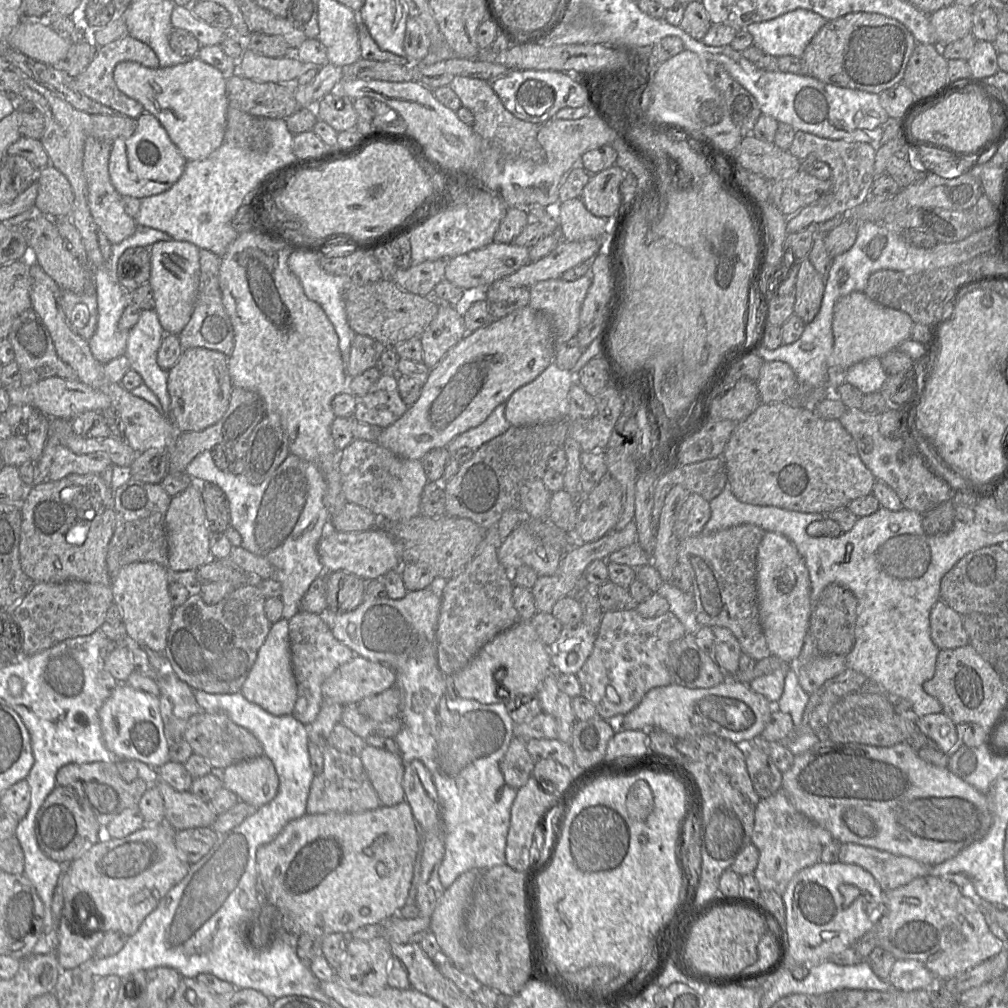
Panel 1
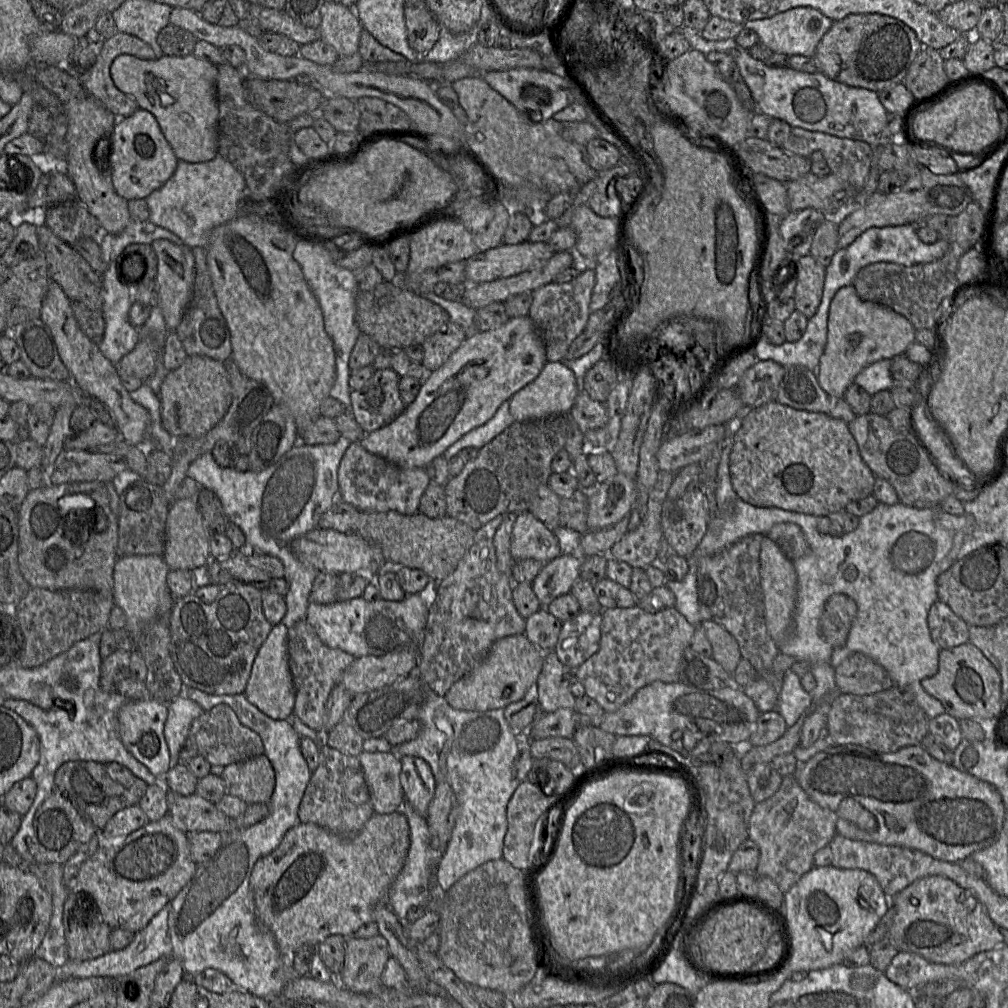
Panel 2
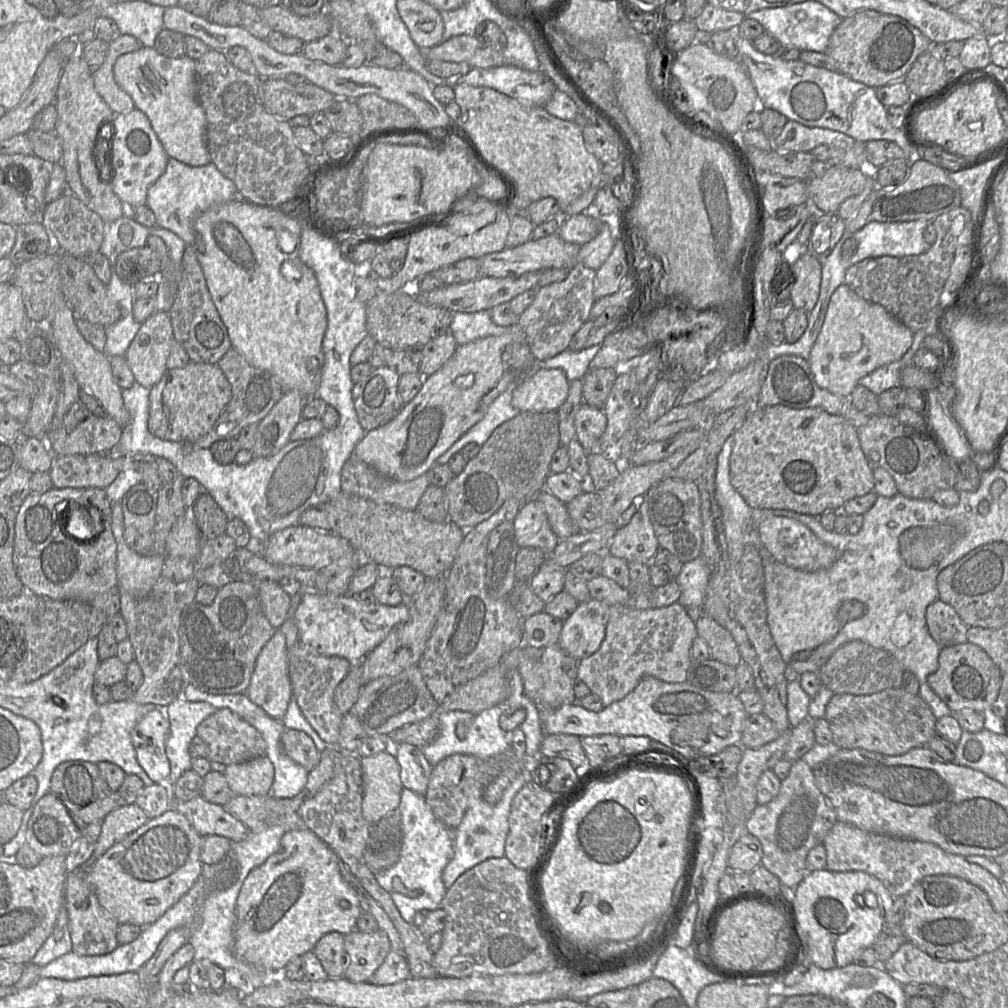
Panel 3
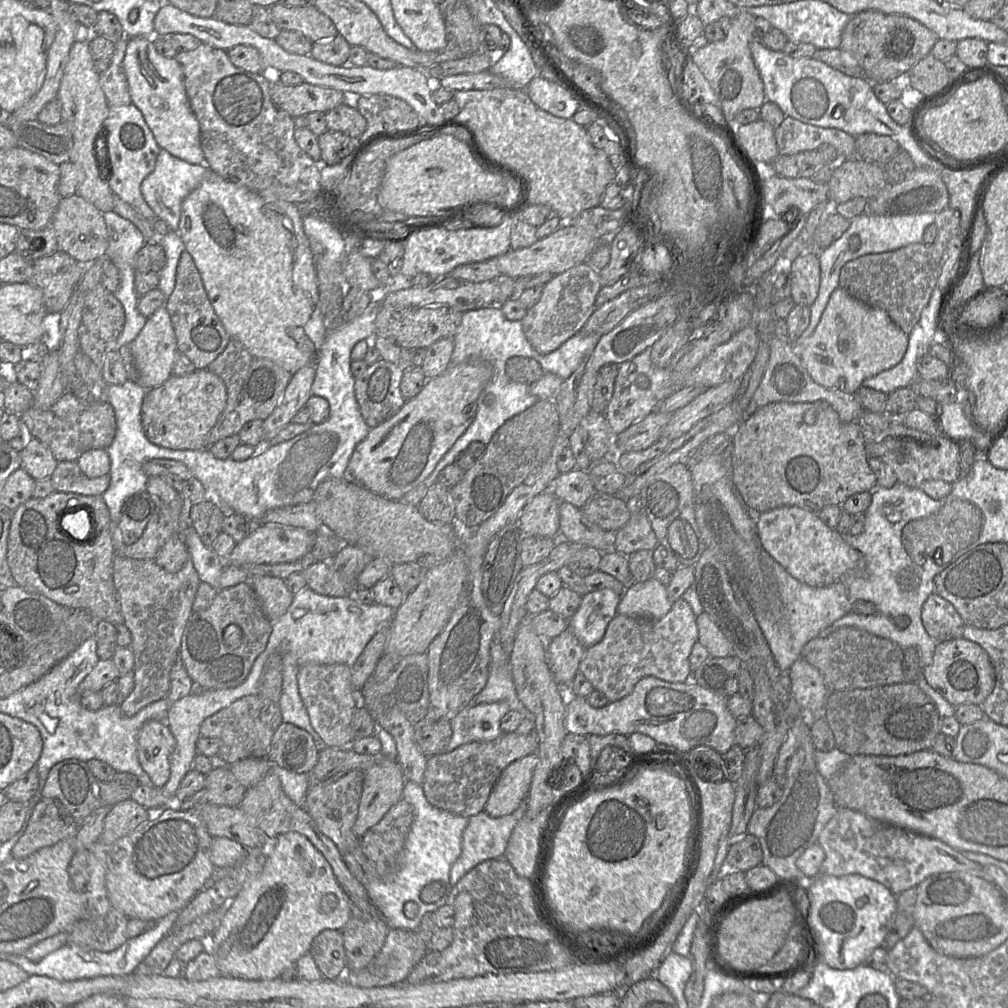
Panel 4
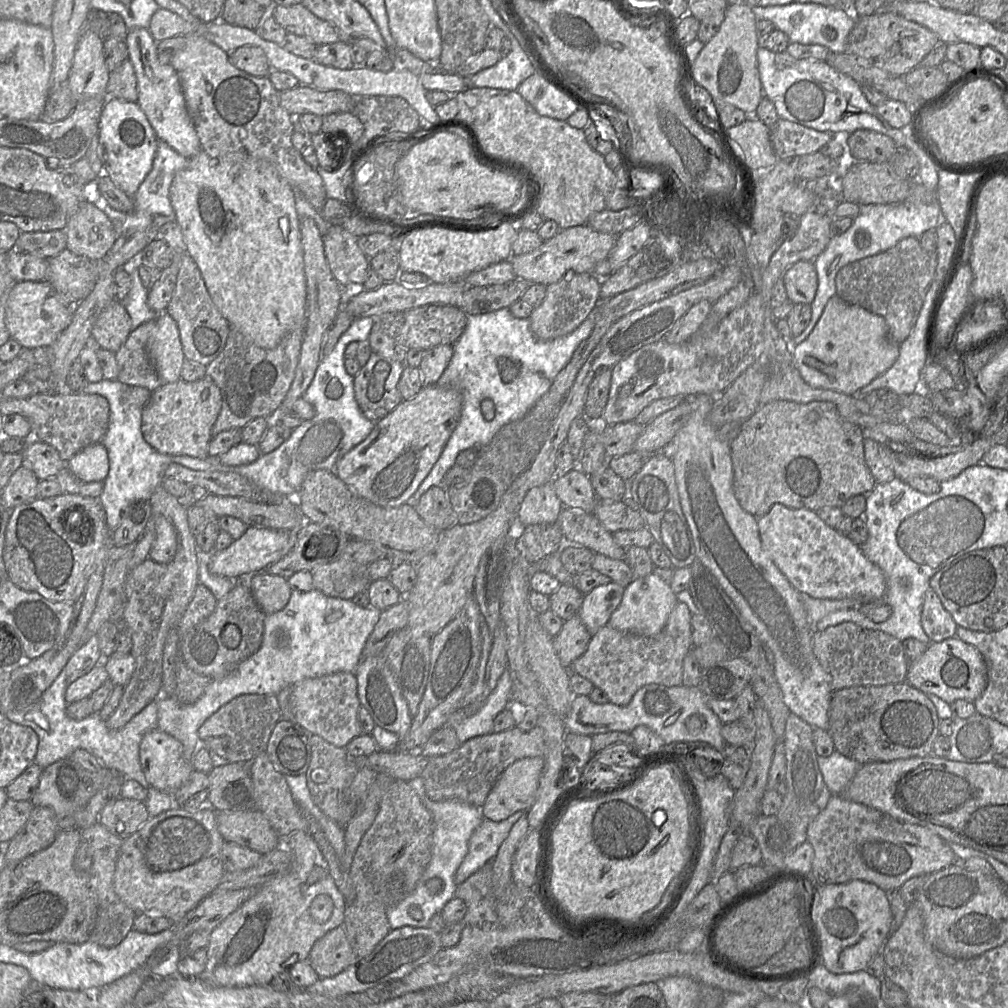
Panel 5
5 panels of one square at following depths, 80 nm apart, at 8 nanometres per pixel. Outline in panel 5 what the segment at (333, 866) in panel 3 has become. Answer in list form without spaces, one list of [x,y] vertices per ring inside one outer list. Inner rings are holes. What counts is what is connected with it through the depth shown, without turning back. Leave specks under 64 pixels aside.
[[[299,830],[283,838],[282,846],[293,854],[290,870],[259,886],[248,900],[211,931],[206,947],[206,967],[199,976],[209,984],[217,987],[270,985],[279,973],[307,959],[318,939],[343,925],[348,903],[331,876],[328,863],[313,837],[308,832]],[[322,894],[332,898],[334,908],[327,921],[317,923],[312,919],[309,909],[315,898]]]

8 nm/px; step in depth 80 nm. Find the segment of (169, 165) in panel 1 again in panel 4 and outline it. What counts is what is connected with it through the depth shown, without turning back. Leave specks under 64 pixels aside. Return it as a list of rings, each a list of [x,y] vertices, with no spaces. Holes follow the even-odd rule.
[[[133,104],[127,106],[116,106],[109,108],[109,114],[103,122],[103,133],[99,140],[96,140],[97,156],[102,163],[102,174],[105,174],[107,184],[113,194],[129,204],[142,218],[150,222],[161,220],[145,202],[140,188],[143,180],[154,170],[160,148],[154,139],[140,110]]]

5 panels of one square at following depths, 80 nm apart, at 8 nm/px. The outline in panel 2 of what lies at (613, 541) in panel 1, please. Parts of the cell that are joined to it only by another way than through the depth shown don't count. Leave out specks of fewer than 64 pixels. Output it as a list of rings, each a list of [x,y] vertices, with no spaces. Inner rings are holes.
[[[561,554],[545,563],[531,583],[533,592],[545,608],[557,597],[570,593],[574,582],[579,579],[582,557]]]

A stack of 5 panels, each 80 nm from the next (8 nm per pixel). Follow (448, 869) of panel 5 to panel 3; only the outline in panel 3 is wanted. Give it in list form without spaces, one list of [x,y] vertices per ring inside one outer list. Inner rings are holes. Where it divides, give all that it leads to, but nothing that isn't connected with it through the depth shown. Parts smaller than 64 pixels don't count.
[[[403,788],[398,807],[402,823],[402,845],[399,861],[392,867],[376,872],[375,879],[391,897],[401,917],[413,923],[419,910],[436,910],[447,891],[442,873],[454,855],[454,830],[433,814],[425,796]]]

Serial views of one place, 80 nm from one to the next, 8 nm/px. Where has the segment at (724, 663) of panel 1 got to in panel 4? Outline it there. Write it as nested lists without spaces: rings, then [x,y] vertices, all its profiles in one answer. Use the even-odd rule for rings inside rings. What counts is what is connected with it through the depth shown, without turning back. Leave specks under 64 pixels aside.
[[[703,612],[696,617],[698,642],[709,652],[710,657],[722,658],[734,655],[730,639],[719,629],[711,617]]]

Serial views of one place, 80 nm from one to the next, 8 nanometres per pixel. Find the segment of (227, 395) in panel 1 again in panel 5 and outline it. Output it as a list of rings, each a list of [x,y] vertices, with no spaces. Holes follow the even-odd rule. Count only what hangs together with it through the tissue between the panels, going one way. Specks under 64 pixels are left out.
[[[208,376],[193,382],[163,383],[143,407],[141,431],[145,441],[162,454],[203,458],[209,455],[212,428],[221,408],[221,391]]]

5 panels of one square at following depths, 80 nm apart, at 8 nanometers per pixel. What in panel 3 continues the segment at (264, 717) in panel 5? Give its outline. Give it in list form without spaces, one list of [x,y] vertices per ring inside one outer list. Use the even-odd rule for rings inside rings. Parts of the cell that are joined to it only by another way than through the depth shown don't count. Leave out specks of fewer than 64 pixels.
[[[219,708],[197,727],[196,736],[209,747],[208,760],[226,766],[241,763],[256,757],[266,756],[266,743],[260,732],[228,708]]]

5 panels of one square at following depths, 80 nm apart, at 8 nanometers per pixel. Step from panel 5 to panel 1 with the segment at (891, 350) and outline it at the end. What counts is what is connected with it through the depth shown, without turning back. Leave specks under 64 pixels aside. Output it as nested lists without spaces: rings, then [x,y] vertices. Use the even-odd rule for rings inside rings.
[[[853,291],[841,297],[833,309],[834,345],[828,358],[828,385],[831,393],[835,383],[840,381],[849,367],[871,357],[881,357],[898,348],[900,343],[911,337],[913,325],[914,322],[907,313],[883,306],[864,292]]]

